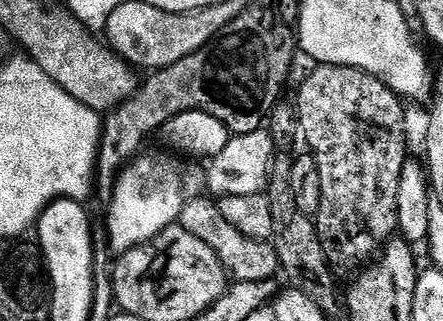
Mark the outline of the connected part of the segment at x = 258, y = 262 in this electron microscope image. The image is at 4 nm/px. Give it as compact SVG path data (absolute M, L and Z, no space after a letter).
M201 195L188 201L184 208L182 224L190 235L201 239L219 257L225 270L236 280L242 282L254 282L259 284L262 281L269 281L274 277L274 273L279 272L280 264L275 246L269 242L262 242L250 239L242 235L240 231L230 224L221 213L219 204L213 199L206 199Z

